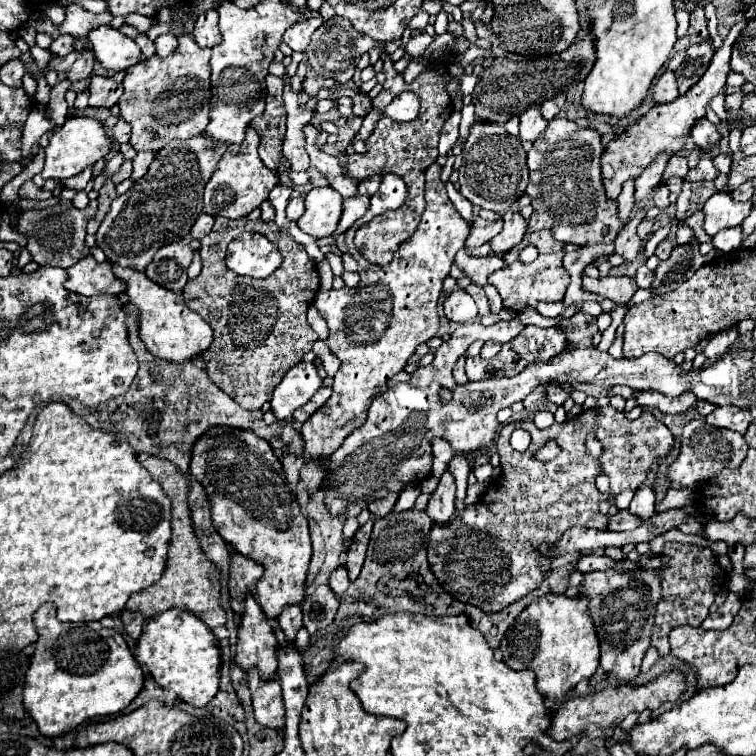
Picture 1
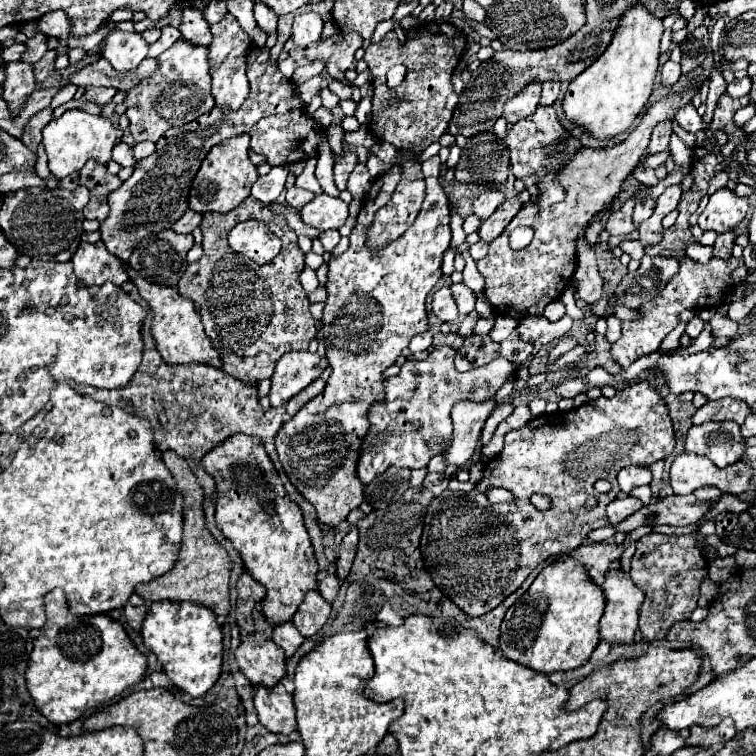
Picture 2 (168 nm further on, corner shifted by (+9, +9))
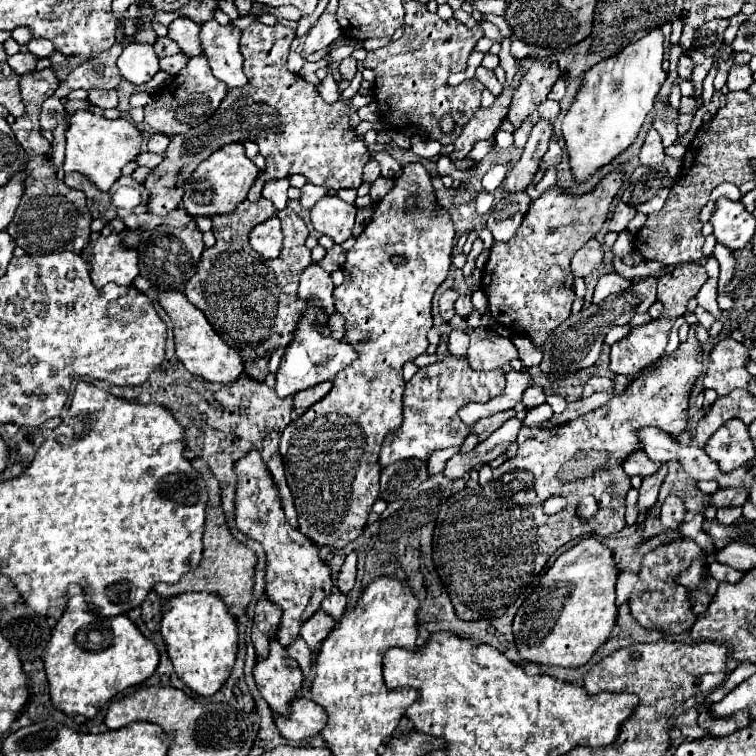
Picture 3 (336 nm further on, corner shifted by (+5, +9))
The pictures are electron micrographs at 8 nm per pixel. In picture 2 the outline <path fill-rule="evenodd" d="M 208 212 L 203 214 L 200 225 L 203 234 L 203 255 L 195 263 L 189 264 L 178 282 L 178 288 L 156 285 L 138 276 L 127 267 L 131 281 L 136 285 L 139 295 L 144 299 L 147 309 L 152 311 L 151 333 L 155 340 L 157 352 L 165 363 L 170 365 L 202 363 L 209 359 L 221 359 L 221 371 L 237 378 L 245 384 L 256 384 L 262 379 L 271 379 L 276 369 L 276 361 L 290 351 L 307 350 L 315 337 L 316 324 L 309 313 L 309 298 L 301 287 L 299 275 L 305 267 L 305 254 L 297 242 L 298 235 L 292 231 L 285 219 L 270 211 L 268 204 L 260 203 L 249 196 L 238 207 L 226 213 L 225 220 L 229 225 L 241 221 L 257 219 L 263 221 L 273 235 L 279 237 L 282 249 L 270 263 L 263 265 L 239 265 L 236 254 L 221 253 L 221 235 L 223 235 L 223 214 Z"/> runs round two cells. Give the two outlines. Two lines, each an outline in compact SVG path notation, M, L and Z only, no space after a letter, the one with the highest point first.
M249 196L238 207L226 213L225 220L229 225L236 225L241 221L257 219L263 221L273 235L279 237L282 249L277 257L270 263L263 265L239 265L235 261L236 254L221 253L221 235L223 235L223 214L208 212L203 214L200 225L203 234L203 255L195 263L189 264L178 282L178 293L185 299L190 299L202 321L205 334L209 337L219 359L221 359L221 371L237 378L237 381L245 384L256 384L262 379L271 379L276 369L276 361L290 351L307 350L309 343L315 337L316 324L309 313L309 298L301 287L299 275L305 267L305 254L297 242L298 235L292 231L285 219L270 211L268 204L260 203Z
M127 267L131 281L136 285L139 295L144 299L147 309L152 311L151 333L155 340L157 352L165 363L170 365L202 363L209 359L217 358L209 337L205 334L200 316L195 310L194 303L190 299L181 297L178 288L156 285L138 276L130 267Z

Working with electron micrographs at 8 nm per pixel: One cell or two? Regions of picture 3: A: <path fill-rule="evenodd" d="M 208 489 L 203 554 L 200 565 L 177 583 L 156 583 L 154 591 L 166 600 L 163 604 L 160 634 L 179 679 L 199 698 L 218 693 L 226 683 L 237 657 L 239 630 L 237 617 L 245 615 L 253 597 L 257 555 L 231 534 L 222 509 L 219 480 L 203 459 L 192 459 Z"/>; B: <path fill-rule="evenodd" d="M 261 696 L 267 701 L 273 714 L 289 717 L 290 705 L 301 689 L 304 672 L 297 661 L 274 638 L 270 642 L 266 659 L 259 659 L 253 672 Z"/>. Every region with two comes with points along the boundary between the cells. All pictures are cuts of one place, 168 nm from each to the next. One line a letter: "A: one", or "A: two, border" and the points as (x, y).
A: two, border (166, 600), (181, 592), (208, 591), (216, 594), (236, 617)
B: one

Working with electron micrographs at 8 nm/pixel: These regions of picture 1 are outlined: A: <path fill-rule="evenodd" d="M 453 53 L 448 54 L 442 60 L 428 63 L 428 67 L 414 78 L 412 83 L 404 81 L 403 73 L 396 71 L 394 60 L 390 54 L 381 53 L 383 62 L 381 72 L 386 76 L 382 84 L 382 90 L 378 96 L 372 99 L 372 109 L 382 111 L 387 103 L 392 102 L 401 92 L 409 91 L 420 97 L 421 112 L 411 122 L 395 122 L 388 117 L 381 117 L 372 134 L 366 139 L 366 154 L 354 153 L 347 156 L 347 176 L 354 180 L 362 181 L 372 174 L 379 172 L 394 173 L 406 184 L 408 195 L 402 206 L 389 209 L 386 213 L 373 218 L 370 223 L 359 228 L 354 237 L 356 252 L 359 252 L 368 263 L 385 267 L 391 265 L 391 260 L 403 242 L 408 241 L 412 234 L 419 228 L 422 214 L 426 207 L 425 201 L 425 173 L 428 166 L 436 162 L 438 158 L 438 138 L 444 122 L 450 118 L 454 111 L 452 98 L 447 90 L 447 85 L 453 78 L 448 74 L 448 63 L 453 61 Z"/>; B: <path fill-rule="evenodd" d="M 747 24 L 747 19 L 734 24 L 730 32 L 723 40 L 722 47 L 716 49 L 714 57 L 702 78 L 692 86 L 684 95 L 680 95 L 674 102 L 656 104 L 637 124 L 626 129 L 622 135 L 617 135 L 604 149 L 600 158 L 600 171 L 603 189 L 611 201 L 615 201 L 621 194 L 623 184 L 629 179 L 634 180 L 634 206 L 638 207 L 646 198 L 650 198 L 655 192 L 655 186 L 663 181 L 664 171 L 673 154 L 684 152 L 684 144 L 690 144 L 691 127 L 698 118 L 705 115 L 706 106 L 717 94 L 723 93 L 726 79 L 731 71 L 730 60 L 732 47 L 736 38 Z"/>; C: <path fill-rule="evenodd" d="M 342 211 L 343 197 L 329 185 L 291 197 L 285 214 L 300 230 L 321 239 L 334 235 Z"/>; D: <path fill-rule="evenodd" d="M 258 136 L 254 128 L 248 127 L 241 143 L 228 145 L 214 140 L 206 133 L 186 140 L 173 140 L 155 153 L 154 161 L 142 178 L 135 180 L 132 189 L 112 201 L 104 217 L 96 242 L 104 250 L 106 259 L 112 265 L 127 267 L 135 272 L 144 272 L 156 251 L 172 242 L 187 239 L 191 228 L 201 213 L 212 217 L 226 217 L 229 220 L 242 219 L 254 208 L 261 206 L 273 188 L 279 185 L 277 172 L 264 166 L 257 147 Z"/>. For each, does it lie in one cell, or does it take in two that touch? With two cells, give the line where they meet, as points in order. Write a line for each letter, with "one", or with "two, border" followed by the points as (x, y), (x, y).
A: one
B: two, border (672, 154), (662, 150), (633, 179)
C: two, border (304, 195), (303, 214), (295, 221)
D: two, border (228, 145), (203, 187), (203, 212)

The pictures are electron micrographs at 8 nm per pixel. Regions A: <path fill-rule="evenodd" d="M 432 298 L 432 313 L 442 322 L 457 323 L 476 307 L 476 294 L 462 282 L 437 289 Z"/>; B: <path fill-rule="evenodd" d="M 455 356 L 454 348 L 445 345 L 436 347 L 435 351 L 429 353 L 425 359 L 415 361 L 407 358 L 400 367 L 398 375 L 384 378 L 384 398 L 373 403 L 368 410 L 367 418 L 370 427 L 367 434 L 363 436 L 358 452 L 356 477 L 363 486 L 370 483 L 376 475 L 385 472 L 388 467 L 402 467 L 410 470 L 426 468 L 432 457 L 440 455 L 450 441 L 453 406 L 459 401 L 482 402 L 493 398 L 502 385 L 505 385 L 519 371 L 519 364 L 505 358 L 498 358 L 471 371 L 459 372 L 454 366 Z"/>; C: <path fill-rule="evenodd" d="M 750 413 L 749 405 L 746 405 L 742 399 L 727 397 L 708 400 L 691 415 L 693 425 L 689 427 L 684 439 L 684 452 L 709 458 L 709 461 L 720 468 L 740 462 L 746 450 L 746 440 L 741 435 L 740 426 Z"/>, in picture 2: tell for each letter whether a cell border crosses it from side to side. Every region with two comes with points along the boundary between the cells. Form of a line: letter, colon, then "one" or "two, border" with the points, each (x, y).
A: two, border (450, 287), (449, 290), (456, 302), (461, 317)
B: one
C: two, border (693, 424), (709, 420), (733, 420), (740, 425)

